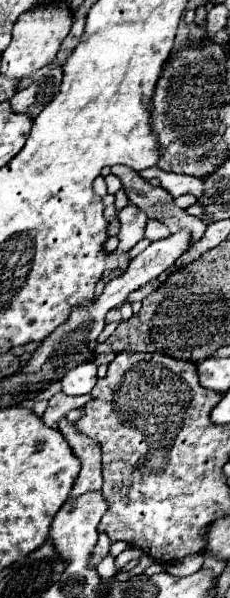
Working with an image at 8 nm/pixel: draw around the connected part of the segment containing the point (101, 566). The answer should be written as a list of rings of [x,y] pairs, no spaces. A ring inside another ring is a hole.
[[[106,555],[106,557],[96,565],[96,571],[98,571],[98,575],[100,575],[104,581],[110,579],[110,577],[114,577],[114,575],[116,575],[114,557],[112,557],[112,555]]]

